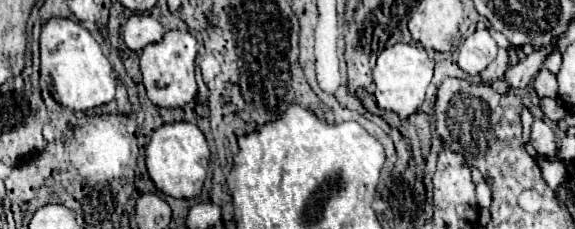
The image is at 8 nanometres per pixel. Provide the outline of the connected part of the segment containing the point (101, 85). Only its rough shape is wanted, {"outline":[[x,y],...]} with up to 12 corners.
{"outline":[[78,22],[40,34],[40,76],[70,110],[114,100],[116,78]]}

